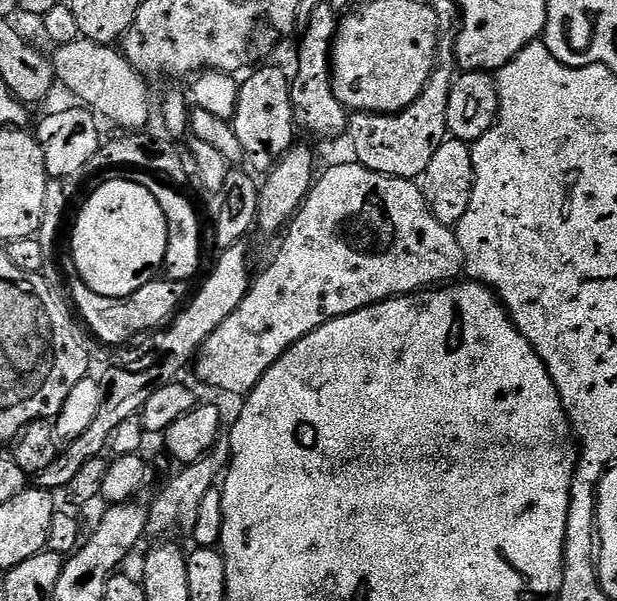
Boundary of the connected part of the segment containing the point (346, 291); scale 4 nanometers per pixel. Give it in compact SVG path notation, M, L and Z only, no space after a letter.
M354 160L331 166L322 174L323 171L314 179L310 192L286 227L275 259L267 270L254 275L245 300L237 304L237 312L199 347L193 371L205 385L246 396L286 350L329 320L387 298L454 283L464 273L461 244L454 229L433 216L422 189L412 179L385 176Z

